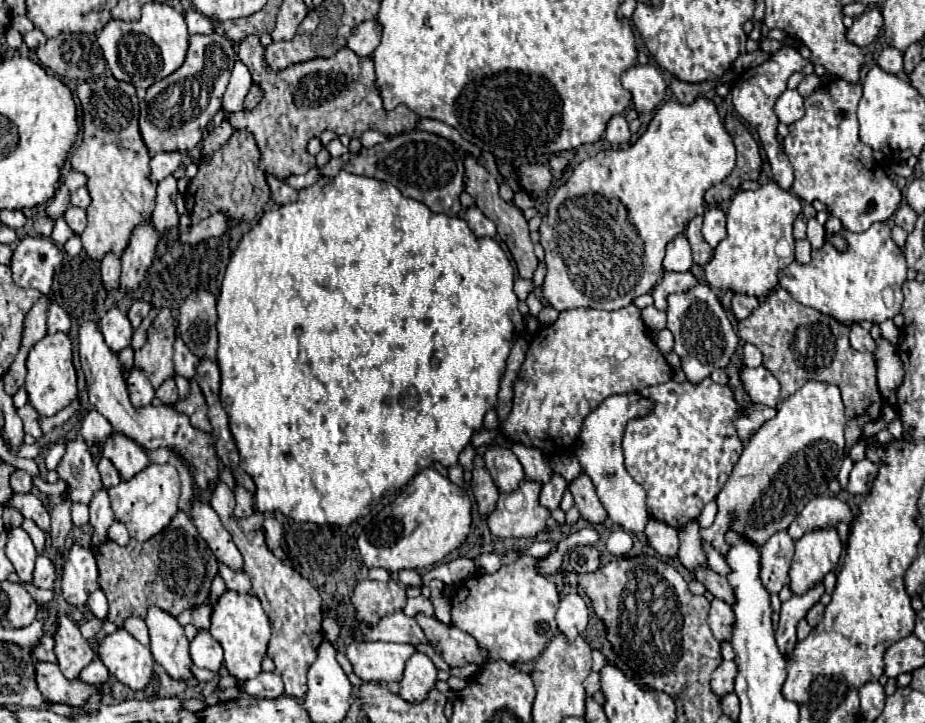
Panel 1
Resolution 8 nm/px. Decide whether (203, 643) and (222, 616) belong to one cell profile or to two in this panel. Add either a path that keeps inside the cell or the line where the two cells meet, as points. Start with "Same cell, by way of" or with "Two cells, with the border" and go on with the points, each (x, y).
Two cells, with the border (208, 630), (208, 632), (213, 636), (213, 639), (215, 639), (215, 641), (218, 641), (219, 645), (221, 645), (221, 647), (223, 648), (224, 663)

